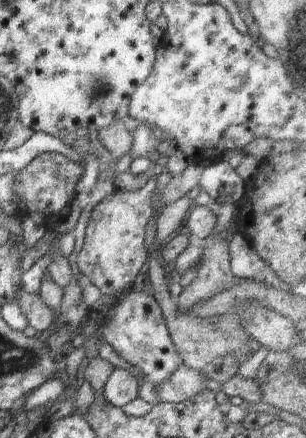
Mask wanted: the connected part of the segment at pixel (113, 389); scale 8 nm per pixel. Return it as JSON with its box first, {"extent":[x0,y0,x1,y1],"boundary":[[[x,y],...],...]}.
{"extent":[103,368,138,407],"boundary":[[[114,368],[104,383],[103,397],[114,407],[122,407],[138,397],[136,377],[128,370]]]}

